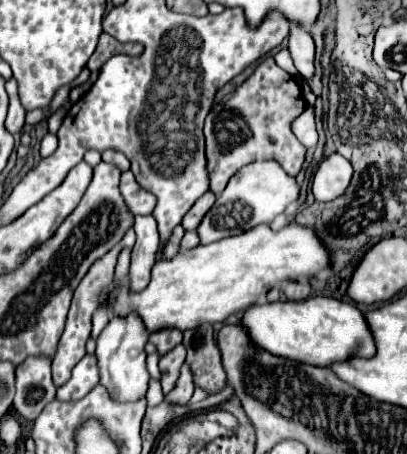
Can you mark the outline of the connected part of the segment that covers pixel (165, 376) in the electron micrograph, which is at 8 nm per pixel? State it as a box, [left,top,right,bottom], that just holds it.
[159,346,185,394]

